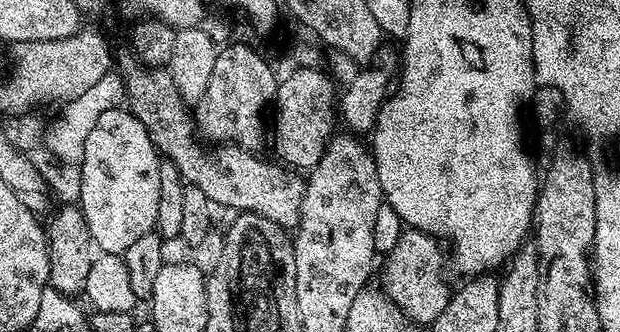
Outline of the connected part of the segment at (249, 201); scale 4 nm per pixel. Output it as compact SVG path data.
M131 53L121 56L120 59L118 56L117 67L123 76L126 106L137 117L137 121L145 125L149 137L155 142L156 151L178 168L179 174L190 186L201 189L201 193L205 193L205 197L209 197L212 204L219 206L220 203L223 207L232 207L232 212L265 213L269 211L270 182L277 185L278 191L287 202L293 203L291 211L270 212L269 217L284 229L298 228L305 192L305 179L302 174L278 162L266 163L265 160L258 159L260 156L256 152L246 151L244 147L215 145L210 148L212 151L206 151L197 134L196 116L177 91L170 70L147 67Z

